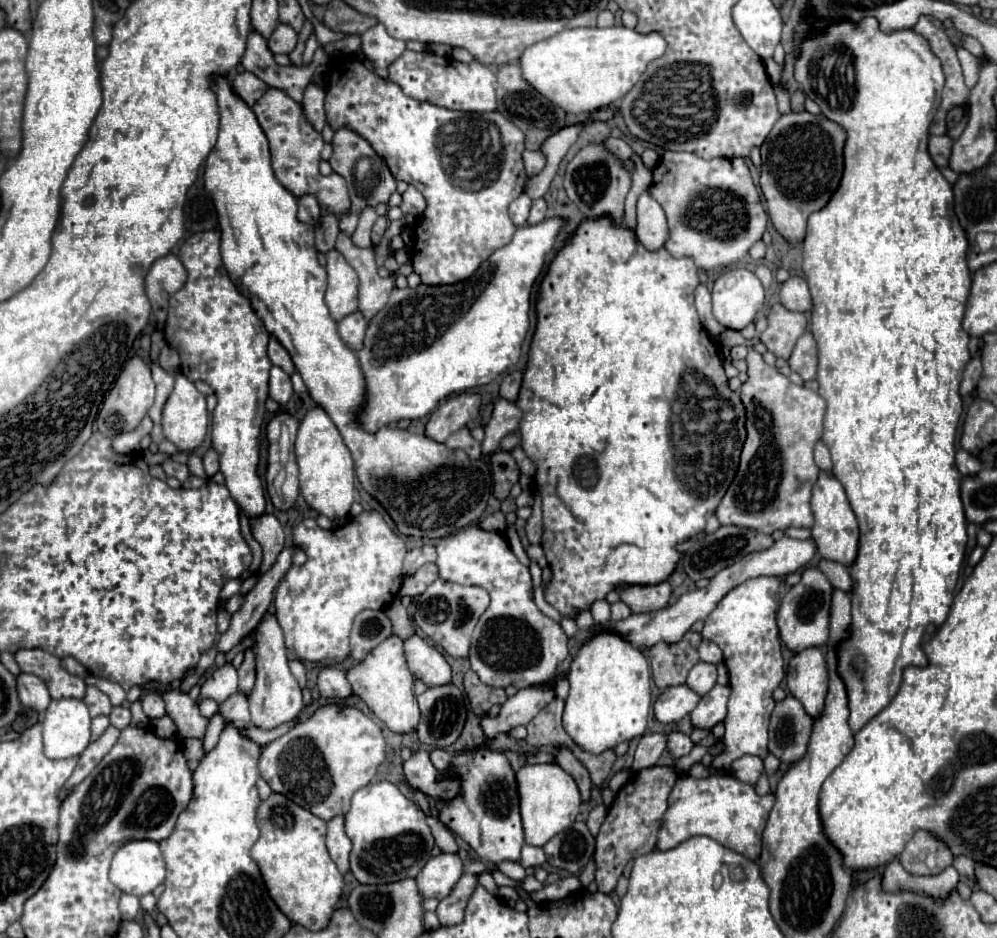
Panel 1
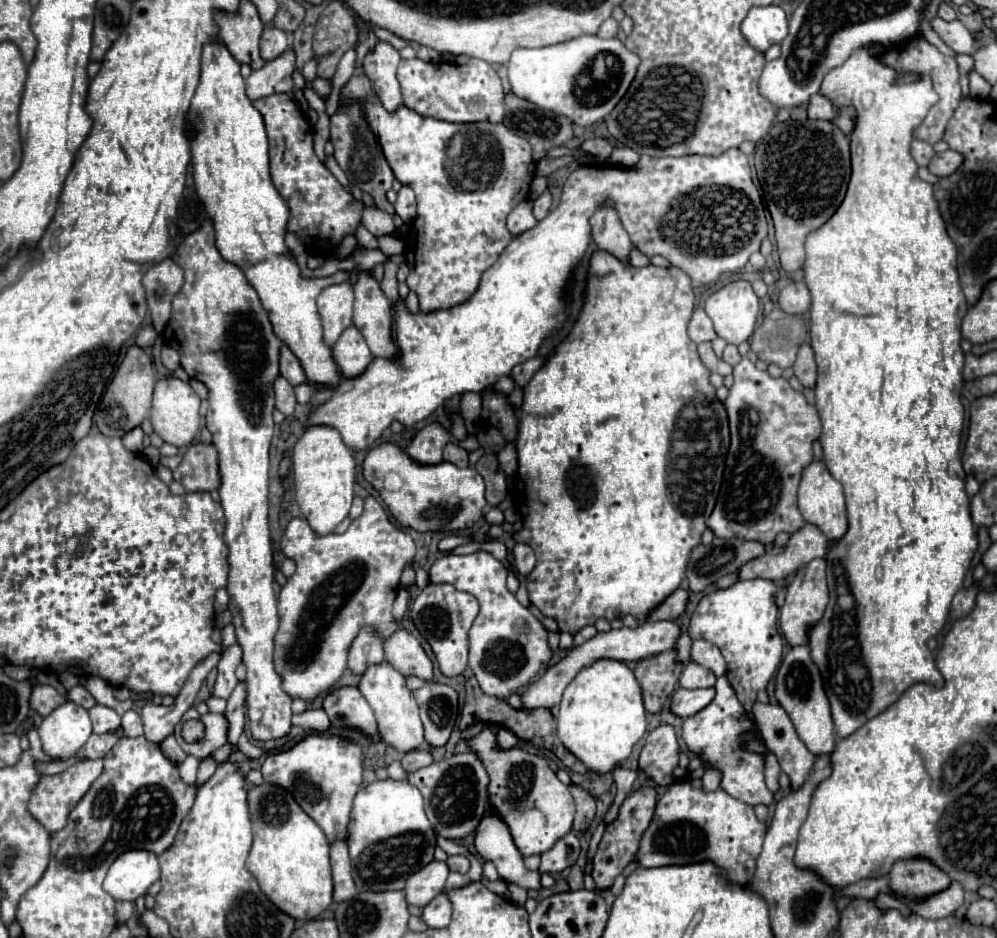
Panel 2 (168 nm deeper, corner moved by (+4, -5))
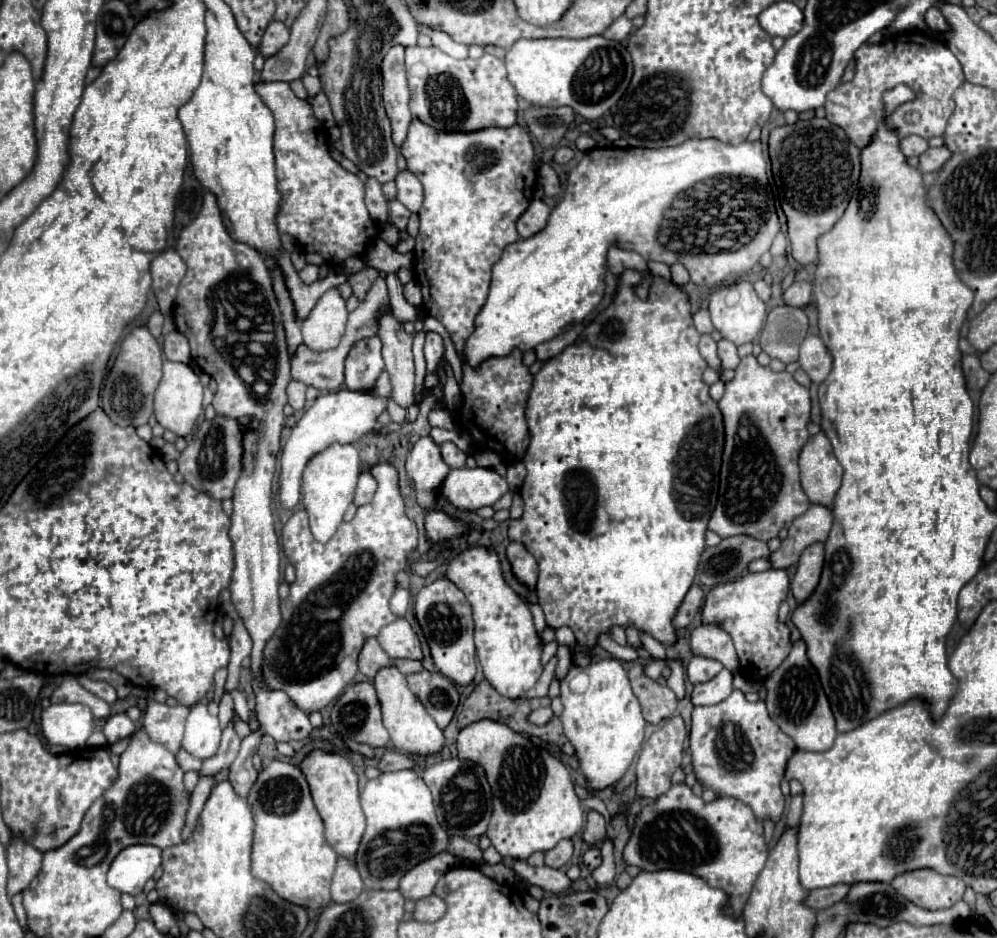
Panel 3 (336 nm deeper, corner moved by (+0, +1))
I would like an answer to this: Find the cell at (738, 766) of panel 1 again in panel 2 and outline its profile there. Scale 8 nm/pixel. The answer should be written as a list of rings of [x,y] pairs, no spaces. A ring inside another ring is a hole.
[[[726,676],[716,680],[714,700],[698,714],[688,716],[682,724],[682,738],[688,750],[703,759],[705,768],[712,767],[714,770],[720,770],[722,774],[720,788],[724,792],[732,794],[734,798],[740,798],[742,802],[748,802],[750,806],[758,806],[758,804],[770,806],[774,800],[774,794],[766,788],[766,782],[764,782],[766,758],[764,754],[750,752],[748,748],[742,746],[740,738],[746,732],[757,732],[757,737],[761,739],[756,720],[748,716],[746,708],[736,698],[736,692],[732,690]]]

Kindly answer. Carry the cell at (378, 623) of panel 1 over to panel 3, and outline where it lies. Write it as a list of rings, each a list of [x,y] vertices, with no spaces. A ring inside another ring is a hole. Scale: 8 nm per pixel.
[[[368,638],[360,650],[360,656],[358,656],[358,668],[362,674],[366,674],[368,678],[374,678],[376,672],[384,666],[390,666],[392,660],[390,656],[382,650],[382,646],[378,644],[376,638]]]

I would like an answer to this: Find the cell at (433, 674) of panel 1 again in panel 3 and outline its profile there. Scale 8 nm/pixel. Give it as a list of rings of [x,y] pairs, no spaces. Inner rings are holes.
[[[398,618],[392,624],[384,626],[378,634],[378,640],[392,660],[400,660],[400,658],[422,660],[424,658],[420,640],[404,618]]]

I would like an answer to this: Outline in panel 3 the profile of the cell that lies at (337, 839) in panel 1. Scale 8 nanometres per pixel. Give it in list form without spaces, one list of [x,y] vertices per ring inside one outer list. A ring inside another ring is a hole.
[[[338,856],[338,866],[332,880],[332,902],[354,900],[362,892],[362,878],[352,860]]]

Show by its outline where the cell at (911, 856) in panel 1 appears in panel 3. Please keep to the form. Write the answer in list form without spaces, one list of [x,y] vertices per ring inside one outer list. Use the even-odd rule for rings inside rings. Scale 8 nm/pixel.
[[[920,868],[904,872],[892,880],[892,888],[904,898],[912,900],[916,906],[928,910],[950,908],[962,900],[966,884],[956,876],[944,876],[930,868]]]

